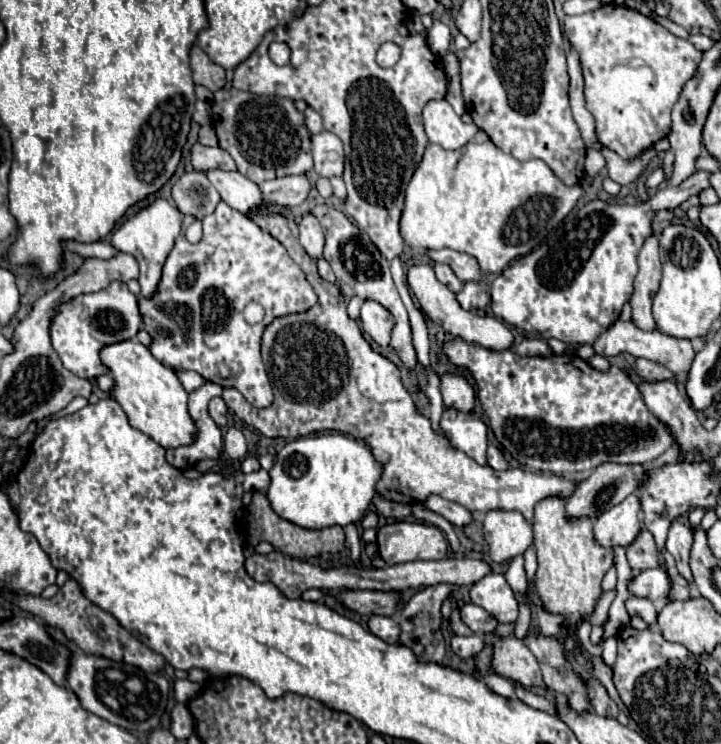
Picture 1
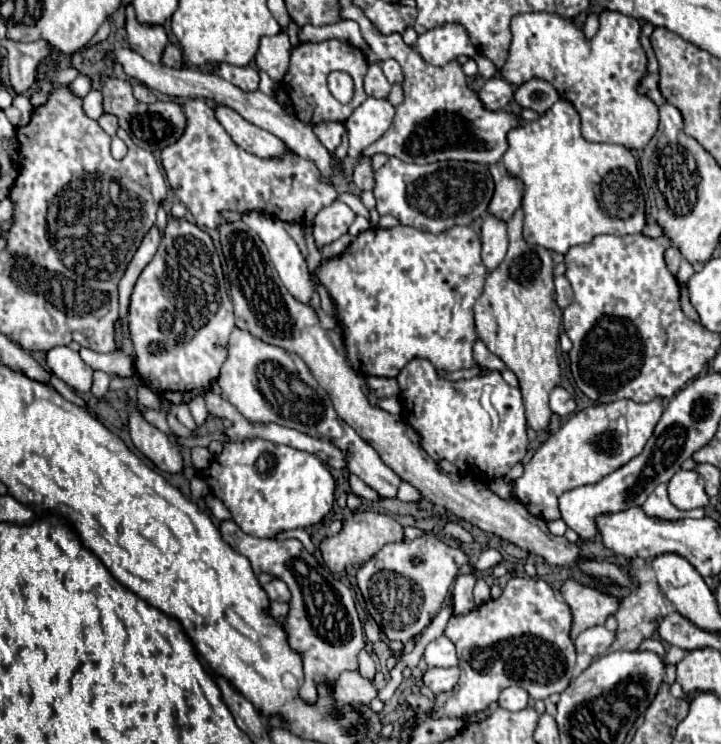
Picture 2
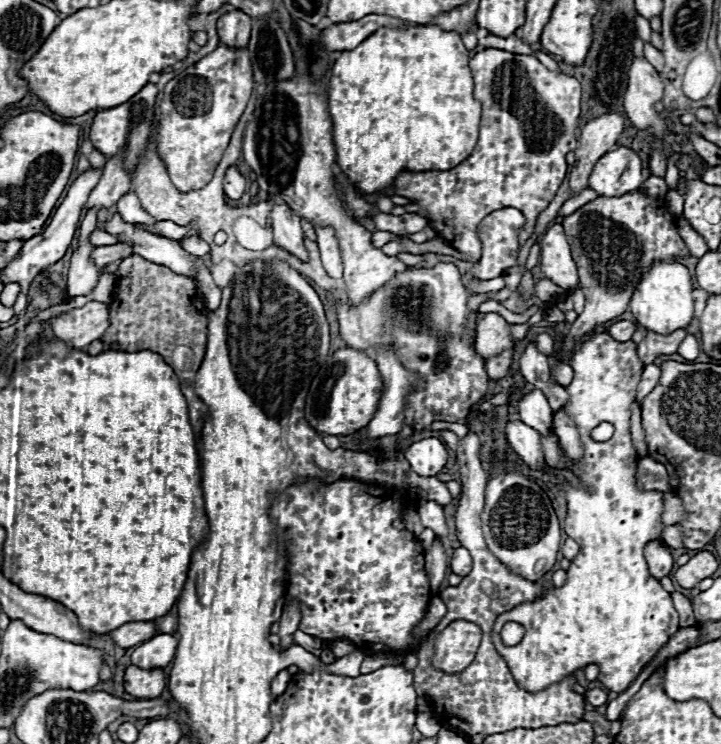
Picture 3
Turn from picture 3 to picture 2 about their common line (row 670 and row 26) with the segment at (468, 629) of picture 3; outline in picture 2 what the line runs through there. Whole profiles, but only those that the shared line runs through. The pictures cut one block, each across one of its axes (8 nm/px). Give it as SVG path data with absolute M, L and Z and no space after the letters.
M448 24L444 28L420 34L414 50L434 66L444 66L458 56L472 58L476 54L476 48L472 46L468 32L460 24Z

